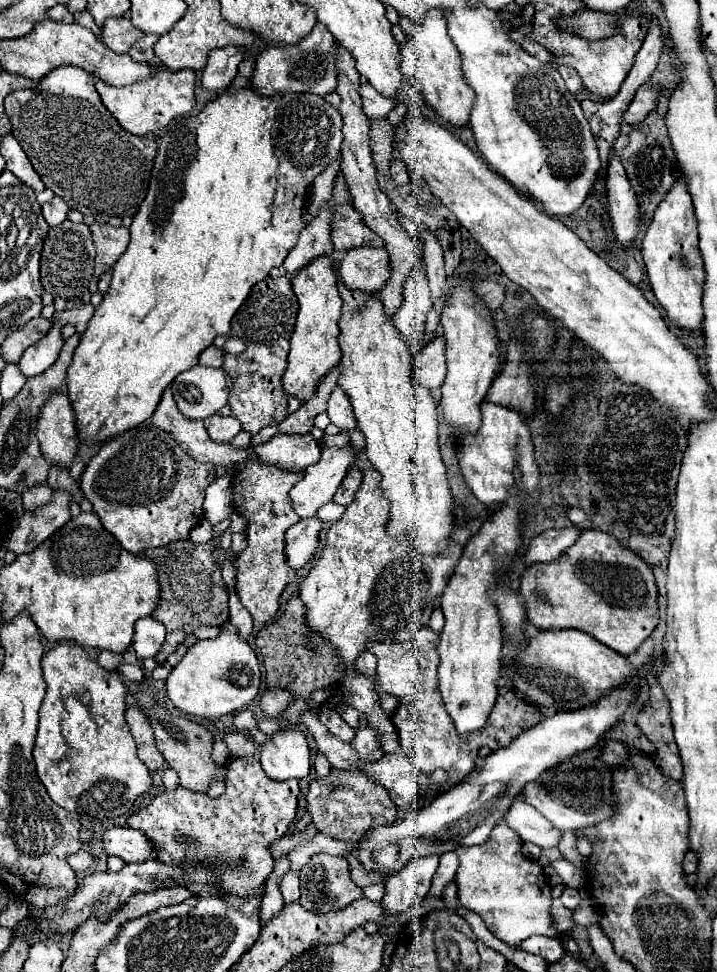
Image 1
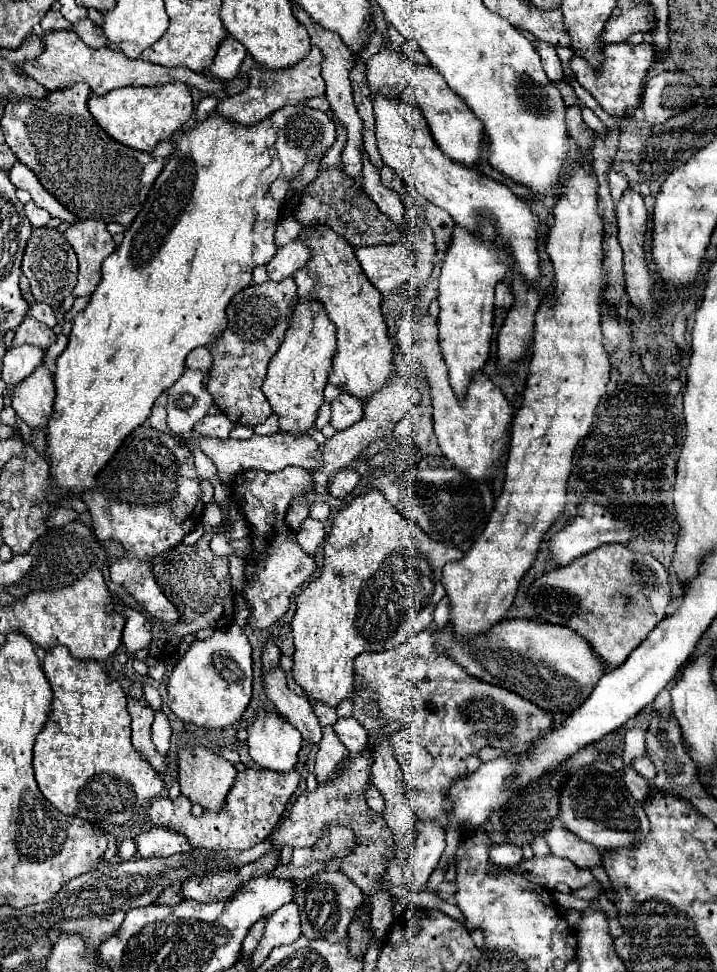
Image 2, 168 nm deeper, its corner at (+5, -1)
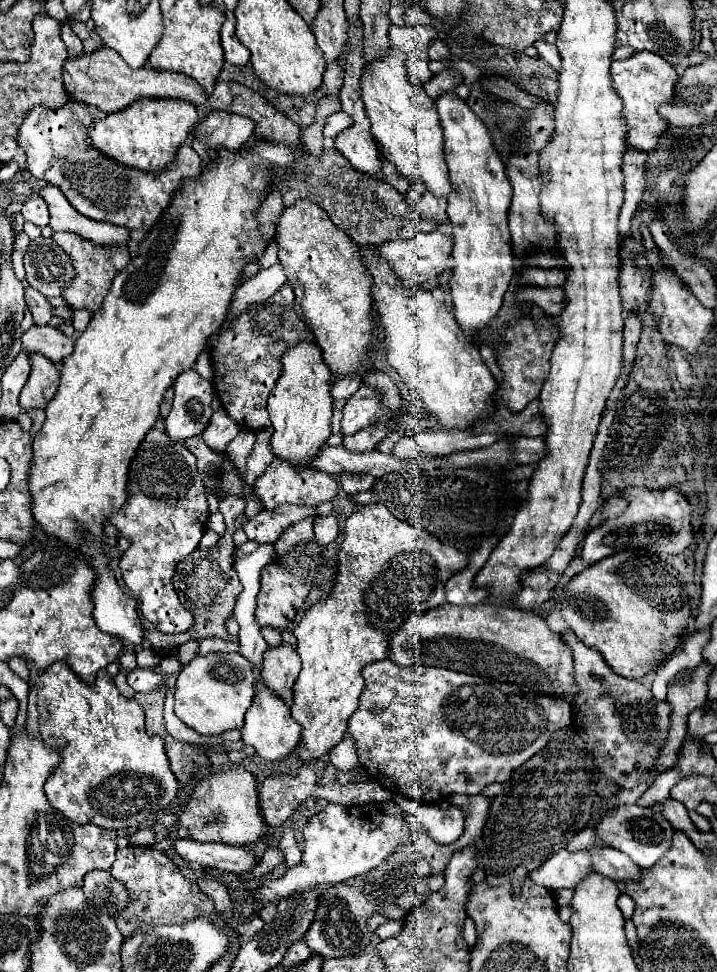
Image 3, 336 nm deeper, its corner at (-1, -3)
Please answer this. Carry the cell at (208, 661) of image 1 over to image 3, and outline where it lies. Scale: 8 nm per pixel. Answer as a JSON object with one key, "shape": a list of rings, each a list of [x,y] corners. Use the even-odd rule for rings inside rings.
{"shape":[[[208,654],[208,656],[196,656],[190,660],[178,674],[176,690],[174,690],[174,714],[192,730],[196,730],[200,736],[216,736],[224,730],[242,728],[244,726],[244,714],[252,706],[254,698],[254,670],[246,658],[240,654]]]}

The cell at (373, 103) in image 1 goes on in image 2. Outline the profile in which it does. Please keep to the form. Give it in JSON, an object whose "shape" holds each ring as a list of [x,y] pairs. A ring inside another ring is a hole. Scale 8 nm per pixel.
{"shape":[[[380,48],[380,52],[368,60],[366,78],[370,82],[372,98],[380,92],[382,96],[398,98],[404,92],[406,80],[398,76],[398,72],[402,72],[402,62],[404,60],[400,60],[400,56],[388,48]]]}

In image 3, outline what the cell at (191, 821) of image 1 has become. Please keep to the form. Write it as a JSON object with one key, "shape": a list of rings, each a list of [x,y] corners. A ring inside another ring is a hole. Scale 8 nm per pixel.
{"shape":[[[302,766],[298,776],[272,776],[258,784],[260,808],[270,830],[280,828],[296,808],[316,796],[316,774],[310,766]]]}

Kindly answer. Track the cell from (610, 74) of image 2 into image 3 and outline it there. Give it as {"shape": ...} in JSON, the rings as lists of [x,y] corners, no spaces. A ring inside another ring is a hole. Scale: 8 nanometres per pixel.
{"shape":[[[636,52],[632,58],[622,62],[612,62],[612,86],[624,102],[624,118],[628,120],[628,146],[650,152],[656,148],[660,136],[668,128],[668,120],[664,120],[658,112],[660,104],[674,102],[674,88],[678,82],[676,70],[654,52]]]}

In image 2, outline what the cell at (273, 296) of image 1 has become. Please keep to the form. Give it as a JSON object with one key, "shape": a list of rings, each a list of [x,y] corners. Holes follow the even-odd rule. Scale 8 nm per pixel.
{"shape":[[[286,278],[282,282],[268,280],[264,284],[248,286],[232,298],[226,310],[228,328],[212,344],[208,344],[208,350],[214,356],[208,392],[212,394],[220,412],[226,414],[234,424],[258,426],[272,414],[266,396],[262,396],[262,382],[266,378],[268,362],[284,340],[296,300],[294,278]]]}

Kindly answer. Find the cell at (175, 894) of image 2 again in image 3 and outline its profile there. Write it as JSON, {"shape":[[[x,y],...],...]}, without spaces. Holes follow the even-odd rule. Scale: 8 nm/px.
{"shape":[[[126,846],[116,850],[116,862],[110,868],[110,876],[122,882],[130,896],[130,902],[118,914],[118,928],[124,938],[130,938],[142,926],[172,926],[216,914],[214,902],[200,892],[198,884],[186,880],[172,858],[152,846]]]}

